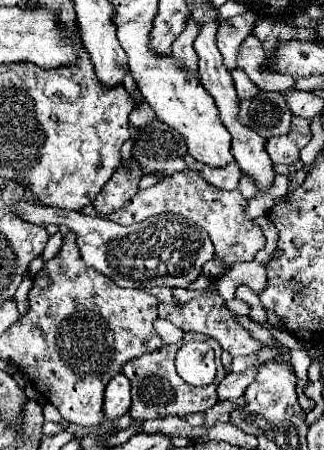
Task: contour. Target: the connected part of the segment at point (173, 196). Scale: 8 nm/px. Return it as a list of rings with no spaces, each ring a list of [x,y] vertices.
[[[181,171],[181,173],[173,173],[171,177],[163,179],[161,183],[149,189],[139,191],[133,199],[129,199],[129,203],[125,203],[125,207],[111,213],[109,219],[119,225],[131,225],[131,223],[145,221],[151,215],[179,213],[187,219],[193,219],[209,233],[215,245],[215,257],[227,261],[227,265],[231,267],[235,261],[251,261],[253,255],[265,245],[265,237],[261,229],[257,229],[253,221],[247,219],[245,207],[247,201],[239,195],[239,191],[221,191],[217,187],[209,187],[209,183],[201,179],[199,171]]]

